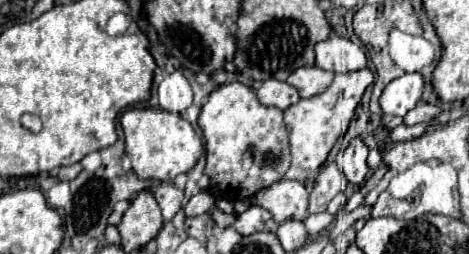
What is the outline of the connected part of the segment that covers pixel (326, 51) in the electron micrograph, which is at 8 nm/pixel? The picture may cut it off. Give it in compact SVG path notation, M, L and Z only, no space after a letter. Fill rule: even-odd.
M332 33L316 45L316 65L332 73L352 73L366 67L366 53L346 37Z

